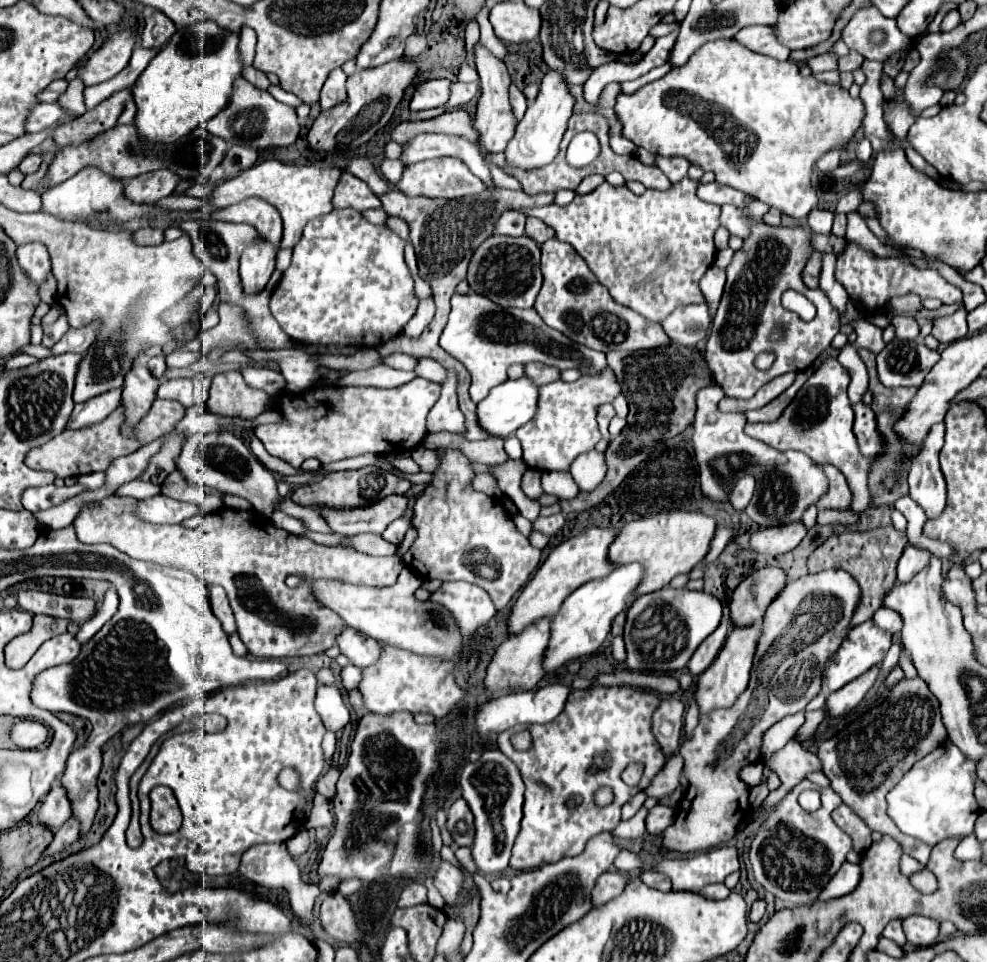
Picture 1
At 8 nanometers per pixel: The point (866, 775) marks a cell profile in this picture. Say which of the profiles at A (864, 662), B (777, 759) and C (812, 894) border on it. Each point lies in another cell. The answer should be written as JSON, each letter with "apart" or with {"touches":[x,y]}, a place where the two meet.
{"A":"apart","B":{"touches":[818,759]},"C":{"touches":[836,793]}}

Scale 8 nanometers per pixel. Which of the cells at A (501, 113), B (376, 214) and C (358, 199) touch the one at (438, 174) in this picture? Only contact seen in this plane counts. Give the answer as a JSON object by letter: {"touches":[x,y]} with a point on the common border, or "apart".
{"A":"apart","B":"apart","C":"apart"}

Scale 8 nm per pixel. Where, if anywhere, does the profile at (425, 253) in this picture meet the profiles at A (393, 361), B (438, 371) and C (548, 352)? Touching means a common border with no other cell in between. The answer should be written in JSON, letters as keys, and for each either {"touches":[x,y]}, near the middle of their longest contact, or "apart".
{"A":{"touches":[400,352]},"B":{"touches":[433,360]},"C":{"touches":[454,356]}}

